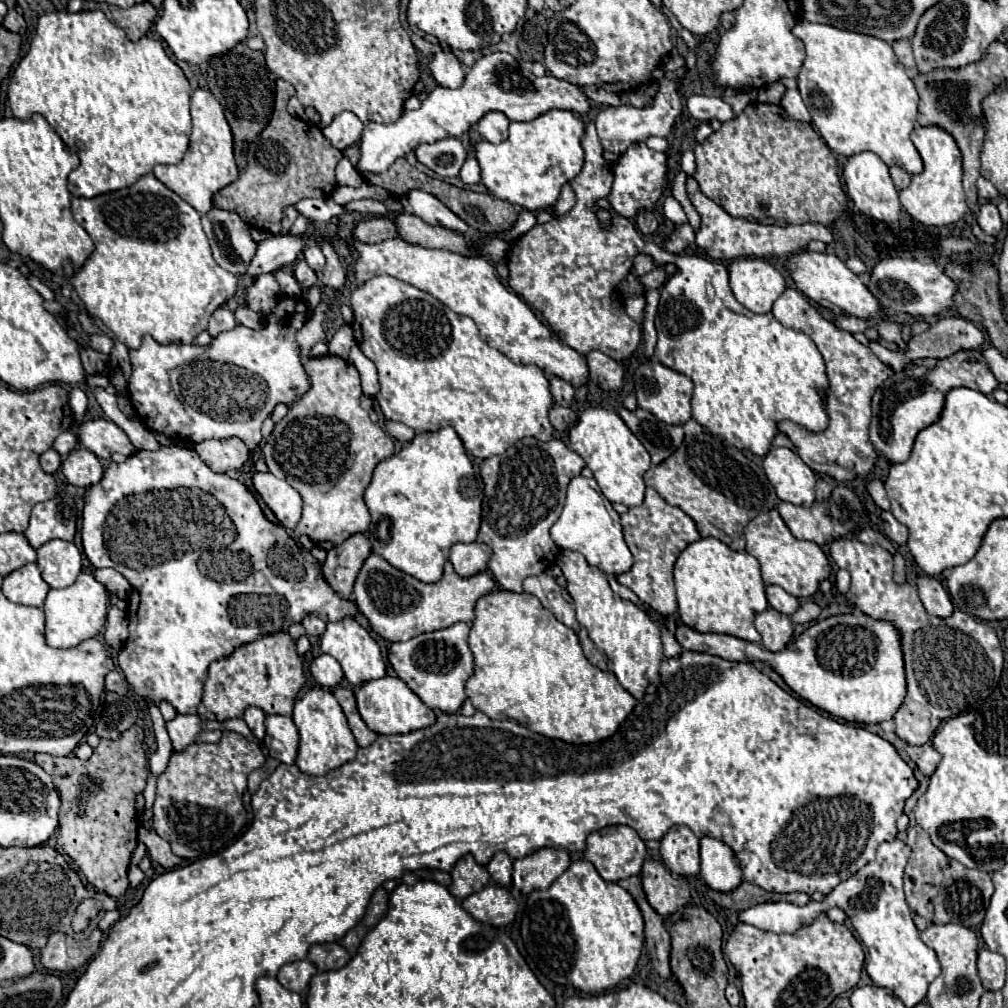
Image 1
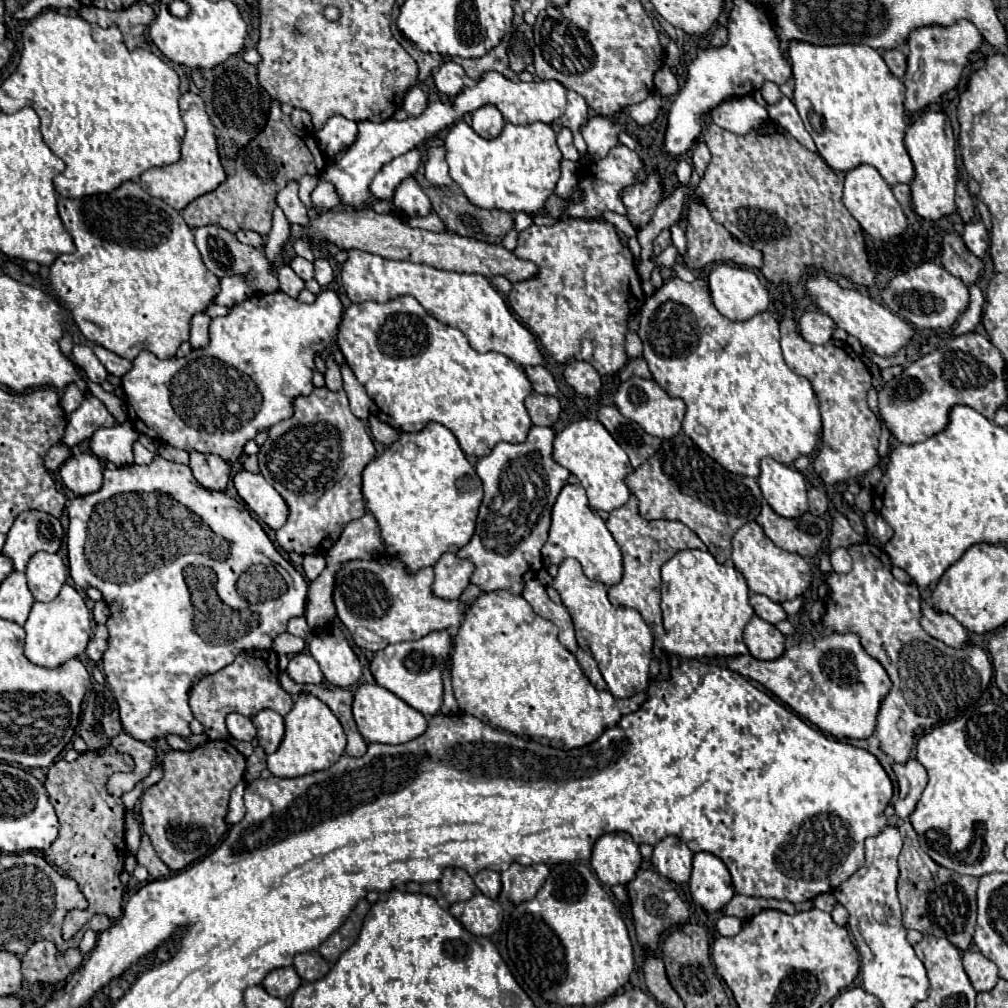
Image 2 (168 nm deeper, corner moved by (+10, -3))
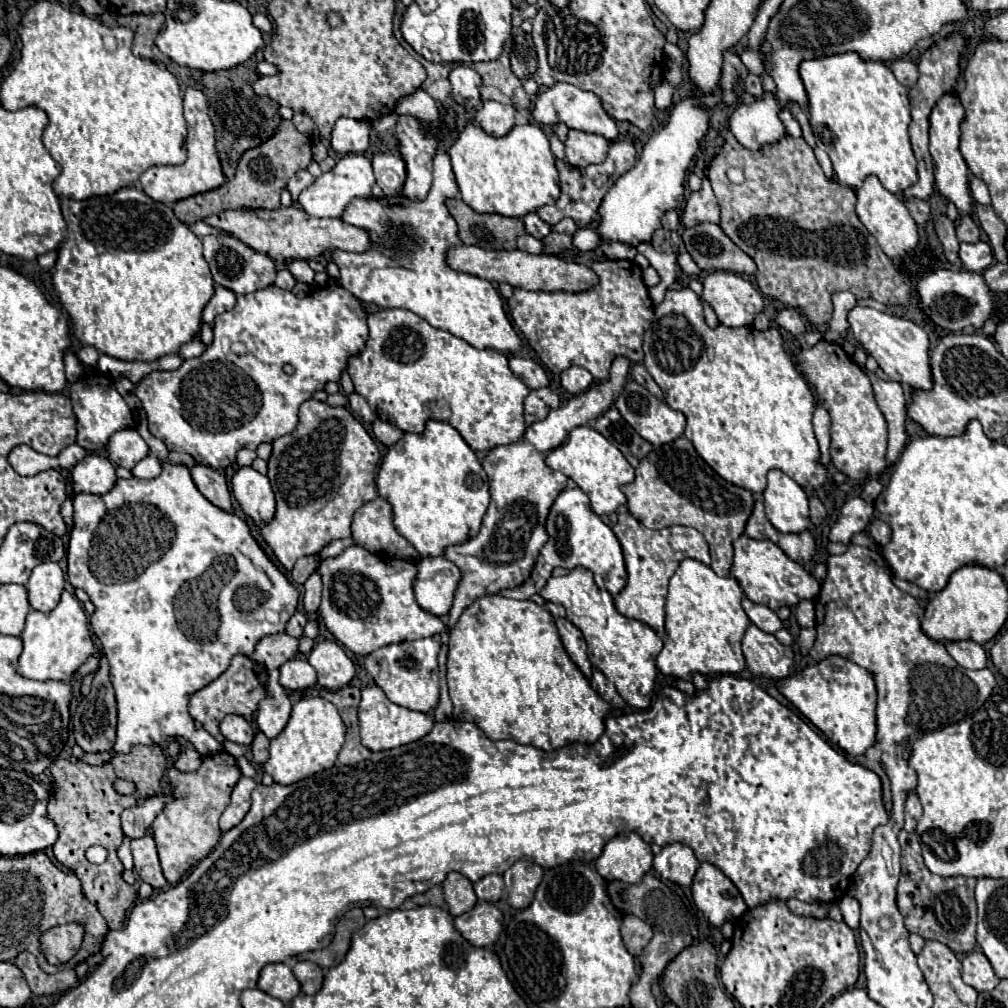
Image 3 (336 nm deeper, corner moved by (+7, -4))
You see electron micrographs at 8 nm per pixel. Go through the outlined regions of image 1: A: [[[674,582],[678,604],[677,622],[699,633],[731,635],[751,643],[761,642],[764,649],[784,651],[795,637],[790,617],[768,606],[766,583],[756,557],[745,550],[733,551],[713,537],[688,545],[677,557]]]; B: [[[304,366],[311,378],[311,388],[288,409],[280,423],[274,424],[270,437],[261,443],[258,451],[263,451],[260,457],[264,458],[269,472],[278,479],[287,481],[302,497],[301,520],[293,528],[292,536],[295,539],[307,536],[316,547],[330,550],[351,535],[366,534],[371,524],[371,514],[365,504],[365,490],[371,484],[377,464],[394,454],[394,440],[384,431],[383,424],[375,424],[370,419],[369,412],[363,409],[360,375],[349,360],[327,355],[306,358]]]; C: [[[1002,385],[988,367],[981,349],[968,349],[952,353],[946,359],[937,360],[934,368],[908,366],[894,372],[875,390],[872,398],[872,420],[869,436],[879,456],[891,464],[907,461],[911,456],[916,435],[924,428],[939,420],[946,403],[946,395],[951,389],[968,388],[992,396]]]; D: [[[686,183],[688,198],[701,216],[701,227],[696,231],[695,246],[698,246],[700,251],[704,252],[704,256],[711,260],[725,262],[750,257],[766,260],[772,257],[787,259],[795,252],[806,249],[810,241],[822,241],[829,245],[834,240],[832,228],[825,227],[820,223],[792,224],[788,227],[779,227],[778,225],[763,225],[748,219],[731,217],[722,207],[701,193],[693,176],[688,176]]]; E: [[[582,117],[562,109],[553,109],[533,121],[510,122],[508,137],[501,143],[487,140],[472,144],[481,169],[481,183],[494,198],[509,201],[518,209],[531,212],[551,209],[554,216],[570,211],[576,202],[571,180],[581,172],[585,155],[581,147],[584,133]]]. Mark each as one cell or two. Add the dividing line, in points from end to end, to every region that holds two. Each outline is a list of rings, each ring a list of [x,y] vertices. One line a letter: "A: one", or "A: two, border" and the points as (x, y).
A: two, border (768, 607), (753, 619), (753, 626), (758, 632), (761, 641)
B: one
C: one
D: one
E: two, border (569, 182), (560, 189), (558, 198), (551, 208)

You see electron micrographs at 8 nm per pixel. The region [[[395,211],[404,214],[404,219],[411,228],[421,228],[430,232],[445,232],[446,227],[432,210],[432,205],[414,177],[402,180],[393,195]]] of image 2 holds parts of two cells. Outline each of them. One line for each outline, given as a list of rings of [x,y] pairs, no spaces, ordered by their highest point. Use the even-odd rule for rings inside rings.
[[[414,177],[402,180],[393,195],[395,211],[404,216],[427,216],[432,212],[432,205]]]
[[[433,210],[427,216],[404,216],[404,219],[411,228],[421,228],[430,232],[445,232],[446,230],[445,223]]]

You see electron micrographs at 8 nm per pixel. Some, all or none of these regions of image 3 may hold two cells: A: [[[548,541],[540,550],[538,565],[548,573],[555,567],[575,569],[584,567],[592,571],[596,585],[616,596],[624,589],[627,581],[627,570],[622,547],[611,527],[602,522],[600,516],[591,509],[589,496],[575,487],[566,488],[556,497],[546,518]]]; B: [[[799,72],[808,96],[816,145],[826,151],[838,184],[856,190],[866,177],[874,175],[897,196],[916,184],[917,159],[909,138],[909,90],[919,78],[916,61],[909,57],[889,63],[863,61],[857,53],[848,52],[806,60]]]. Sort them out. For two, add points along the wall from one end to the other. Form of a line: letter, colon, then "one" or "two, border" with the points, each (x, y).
A: one
B: two, border (888, 63), (887, 65), (893, 76), (908, 90)

